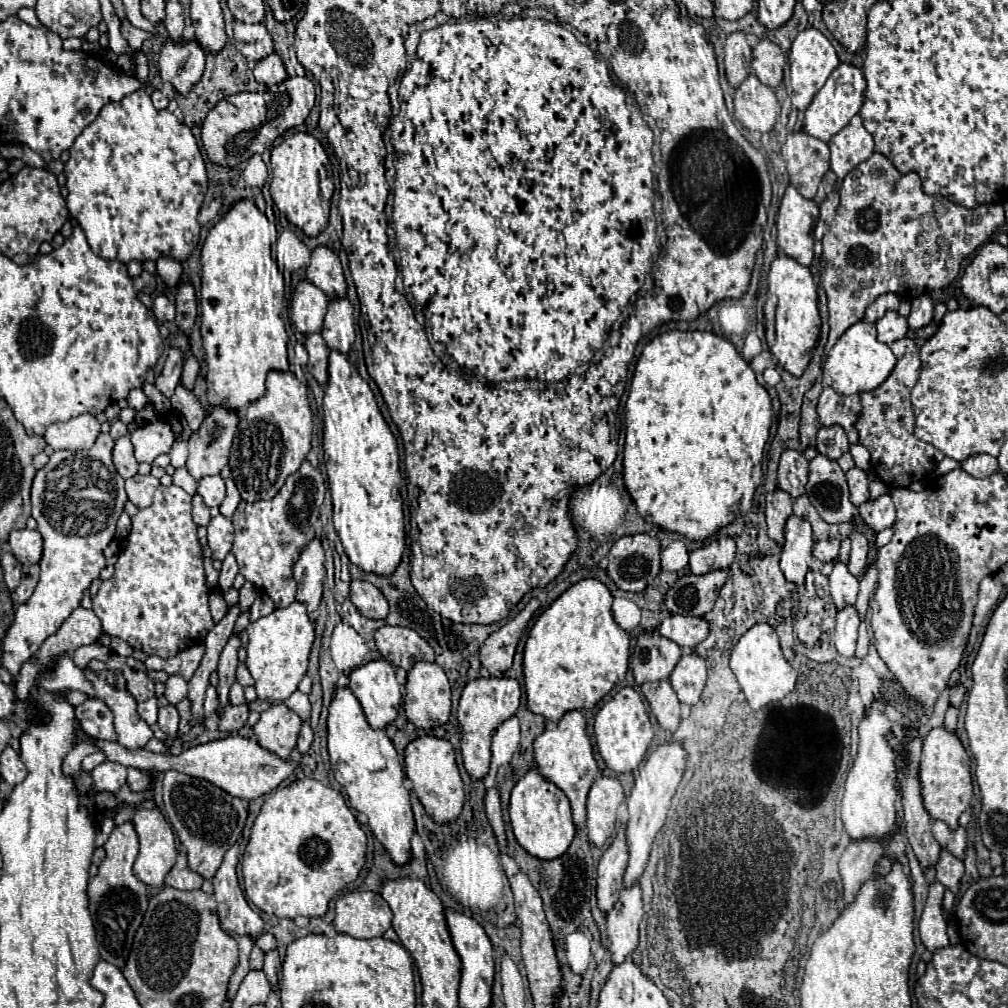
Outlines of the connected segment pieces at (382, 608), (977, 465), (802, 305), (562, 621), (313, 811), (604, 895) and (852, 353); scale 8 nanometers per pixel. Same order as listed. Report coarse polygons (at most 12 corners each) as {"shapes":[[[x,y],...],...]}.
{"shapes":[[[354,579],[350,599],[368,619],[388,615],[386,597],[372,583]],[[978,453],[960,463],[960,467],[984,479],[998,471],[998,459]],[[780,253],[768,287],[776,303],[770,353],[800,377],[820,335],[808,267]],[[598,579],[524,647],[528,709],[558,721],[624,679],[630,637]],[[316,779],[270,793],[242,855],[244,895],[322,917],[366,835]],[[626,825],[598,863],[598,907],[618,901],[628,863]],[[854,323],[828,351],[840,395],[874,391],[896,365],[876,325]]]}

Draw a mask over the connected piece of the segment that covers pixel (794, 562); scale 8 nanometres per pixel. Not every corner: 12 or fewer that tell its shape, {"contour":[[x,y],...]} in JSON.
{"contour":[[792,515],[786,521],[779,566],[800,585],[815,559],[812,527]]}

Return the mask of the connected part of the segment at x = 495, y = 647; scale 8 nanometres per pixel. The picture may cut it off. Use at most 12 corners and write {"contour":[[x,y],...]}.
{"contour":[[540,601],[526,607],[480,647],[482,667],[494,675],[512,665],[522,631]]}

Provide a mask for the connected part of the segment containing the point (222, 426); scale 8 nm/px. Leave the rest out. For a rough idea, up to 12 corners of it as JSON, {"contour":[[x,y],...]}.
{"contour":[[206,415],[188,441],[196,481],[228,463],[238,415]]}

